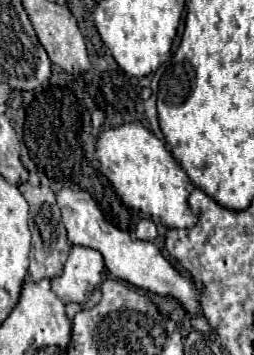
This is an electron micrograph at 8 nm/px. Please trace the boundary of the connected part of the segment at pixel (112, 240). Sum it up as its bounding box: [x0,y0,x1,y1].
[57,189,199,313]

